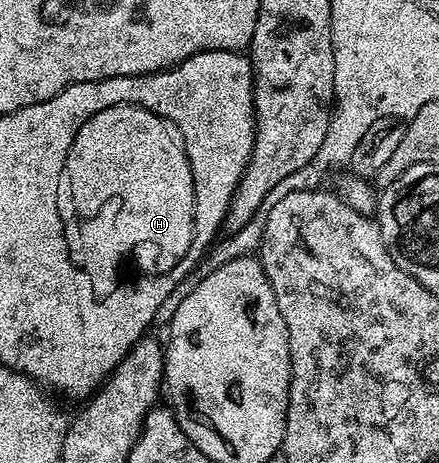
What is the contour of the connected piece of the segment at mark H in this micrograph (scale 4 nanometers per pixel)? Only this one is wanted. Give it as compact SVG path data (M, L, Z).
M114 105L90 116L78 128L58 180L58 216L64 225L68 250L76 250L76 258L88 266L88 278L104 282L104 289L112 286L112 266L117 266L125 253L138 259L144 270L170 272L193 246L196 228L194 176L178 128L136 105Z

